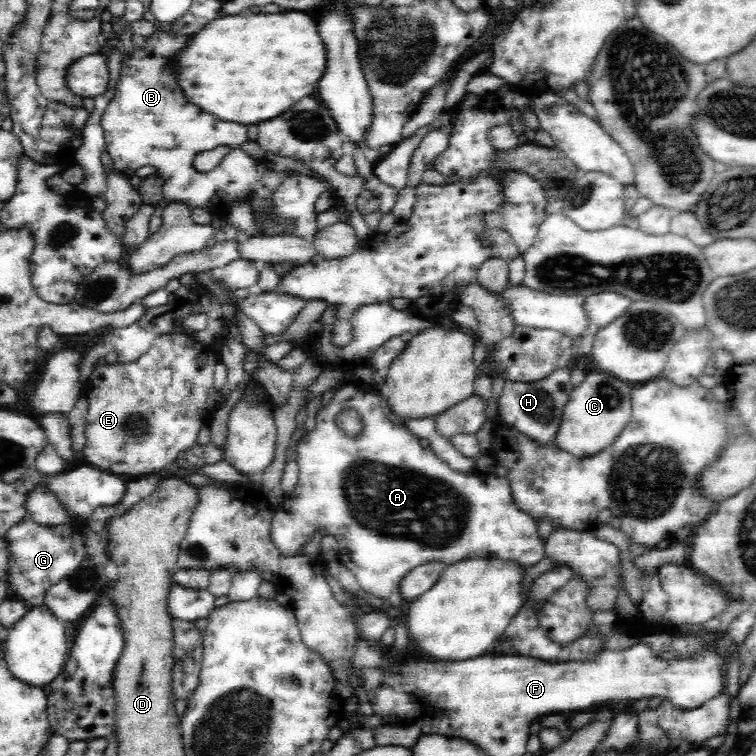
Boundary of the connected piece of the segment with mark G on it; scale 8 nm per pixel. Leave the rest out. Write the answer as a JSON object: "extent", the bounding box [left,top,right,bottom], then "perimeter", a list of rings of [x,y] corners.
{"extent":[3,518,89,606],"perimeter":[[[30,518],[18,522],[3,537],[8,541],[8,577],[10,595],[22,600],[27,606],[43,604],[46,591],[76,572],[80,564],[89,558],[84,538],[71,524],[40,526]]]}

